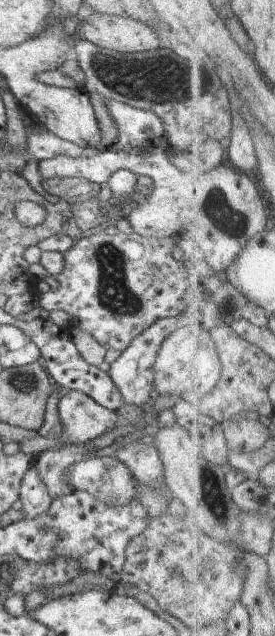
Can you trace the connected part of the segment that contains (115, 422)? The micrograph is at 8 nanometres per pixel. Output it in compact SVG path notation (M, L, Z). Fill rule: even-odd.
M80 391L68 392L68 394L61 396L57 409L63 426L61 437L55 440L55 447L42 451L32 460L30 465L38 471L40 480L46 485L52 500L62 498L73 491L67 479L67 468L70 468L70 465L85 461L100 453L98 449L88 448L90 440L98 438L106 431L114 430L115 426L120 426L123 423L118 411L100 406L87 394Z

